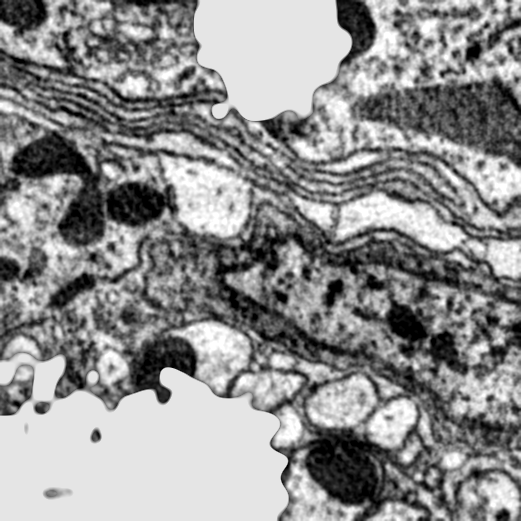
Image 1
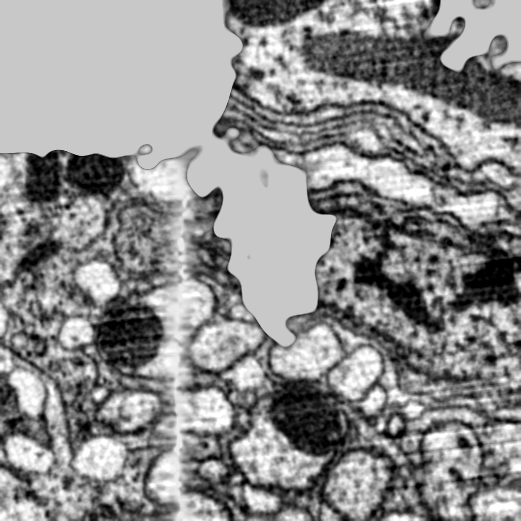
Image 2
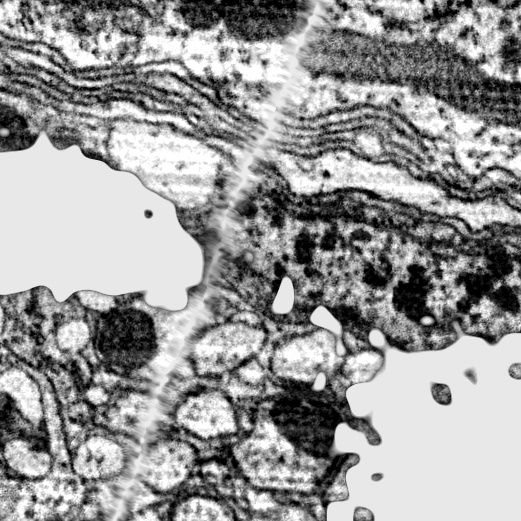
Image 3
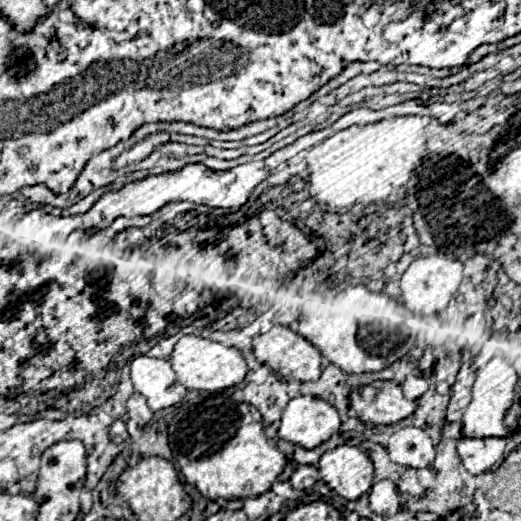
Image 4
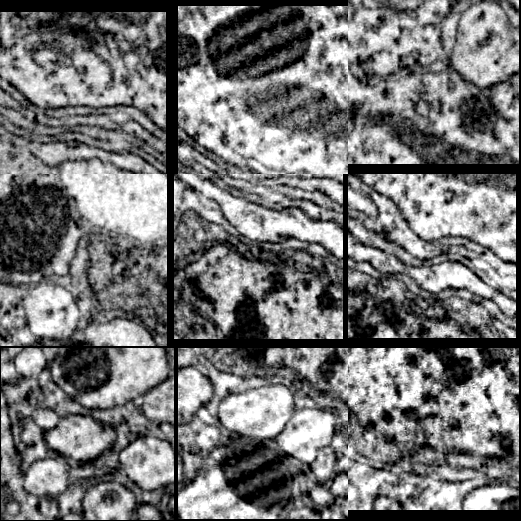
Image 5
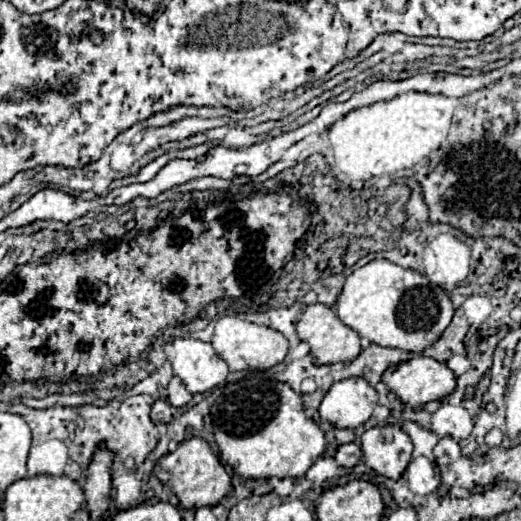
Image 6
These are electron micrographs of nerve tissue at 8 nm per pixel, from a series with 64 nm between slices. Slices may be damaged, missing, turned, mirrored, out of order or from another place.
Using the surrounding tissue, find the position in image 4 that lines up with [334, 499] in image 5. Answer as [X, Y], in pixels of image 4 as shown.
[125, 448]

